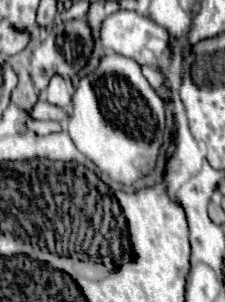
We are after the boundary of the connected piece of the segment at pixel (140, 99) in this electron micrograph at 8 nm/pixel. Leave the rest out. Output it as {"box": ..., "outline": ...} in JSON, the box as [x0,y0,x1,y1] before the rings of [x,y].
{"box":[66,54,166,186],"outline":[[[106,54],[92,74],[80,80],[66,132],[76,148],[110,180],[130,186],[152,172],[166,130],[164,100],[144,78],[140,66],[120,54]]]}

